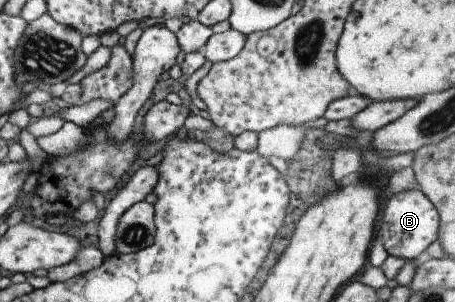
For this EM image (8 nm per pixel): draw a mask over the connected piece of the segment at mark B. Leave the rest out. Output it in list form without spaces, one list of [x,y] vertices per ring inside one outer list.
[[[418,188],[393,194],[386,201],[376,232],[382,238],[382,246],[388,255],[407,262],[424,256],[428,245],[437,239],[438,227],[438,212]]]

